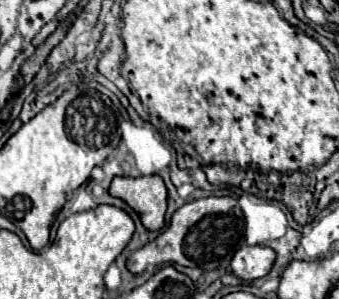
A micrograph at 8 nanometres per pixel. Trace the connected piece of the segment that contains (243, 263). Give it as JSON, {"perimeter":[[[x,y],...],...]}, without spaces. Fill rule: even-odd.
{"perimeter":[[[243,246],[231,260],[231,272],[241,280],[255,280],[269,274],[275,252],[267,246]]]}

